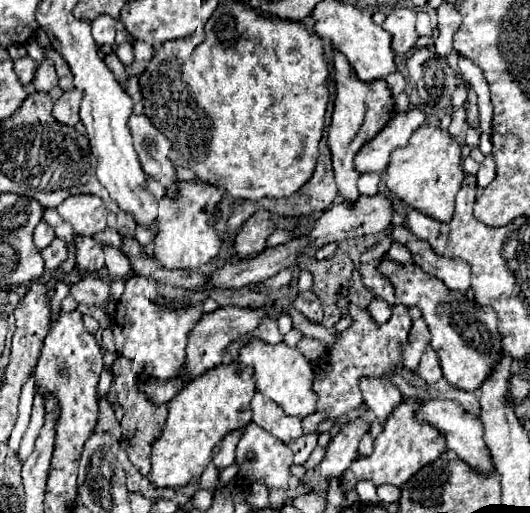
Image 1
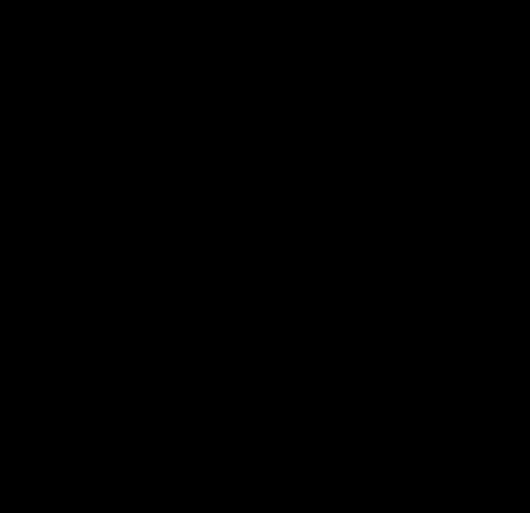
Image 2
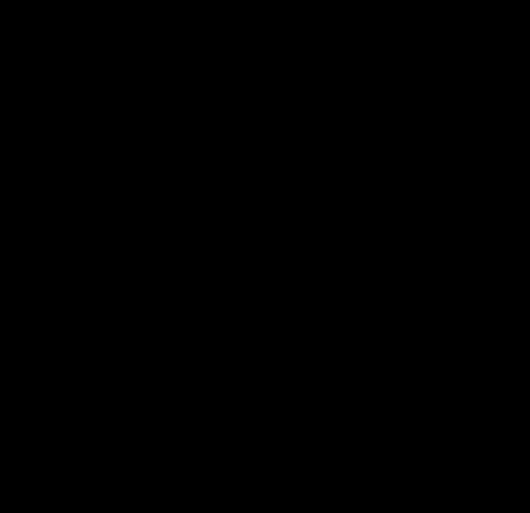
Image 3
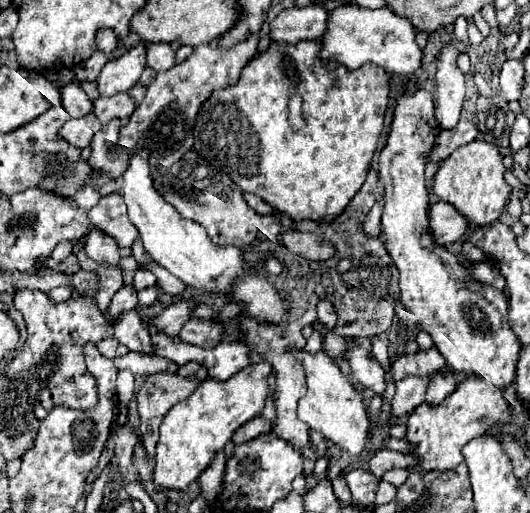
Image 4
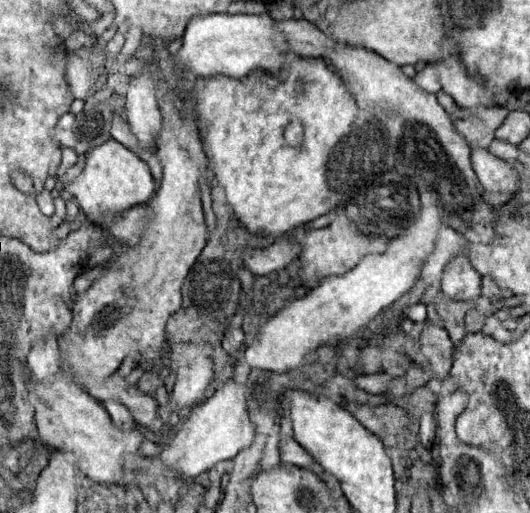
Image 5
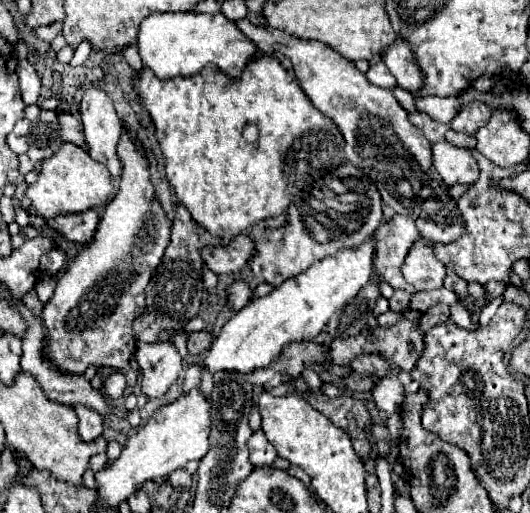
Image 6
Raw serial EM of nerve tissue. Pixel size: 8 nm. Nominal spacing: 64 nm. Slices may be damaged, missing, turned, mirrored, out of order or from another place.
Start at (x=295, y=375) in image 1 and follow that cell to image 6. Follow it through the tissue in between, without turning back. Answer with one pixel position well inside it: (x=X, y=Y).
(x=181, y=432)

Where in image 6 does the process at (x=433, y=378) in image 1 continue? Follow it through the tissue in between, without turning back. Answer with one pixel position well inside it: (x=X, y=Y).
(x=90, y=426)

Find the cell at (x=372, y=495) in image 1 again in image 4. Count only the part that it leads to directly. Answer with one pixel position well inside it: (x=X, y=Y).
(x=362, y=486)

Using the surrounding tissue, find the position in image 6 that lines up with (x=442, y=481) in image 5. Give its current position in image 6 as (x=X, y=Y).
(x=412, y=472)

